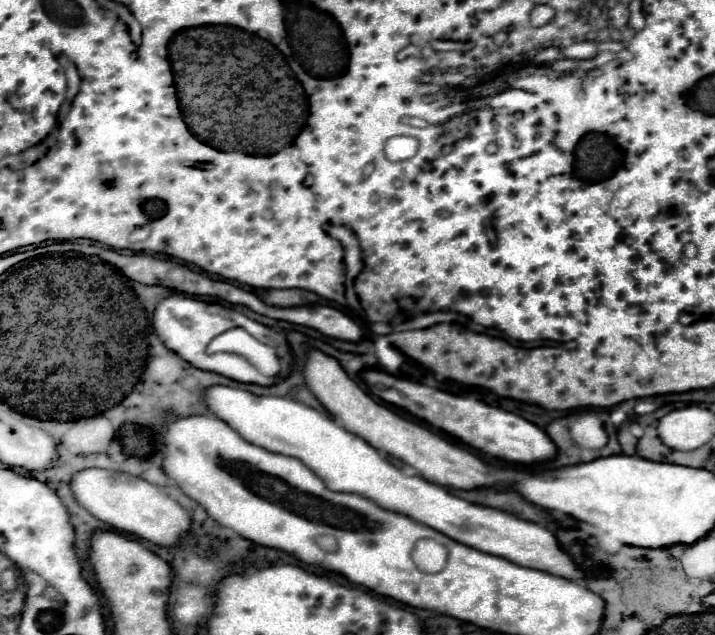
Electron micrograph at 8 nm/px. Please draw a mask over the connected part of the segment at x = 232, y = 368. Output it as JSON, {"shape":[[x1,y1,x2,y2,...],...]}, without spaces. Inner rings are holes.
{"shape":[[174,292,166,298,162,298,154,310,154,316,152,316,152,324,154,324,154,330,158,334,158,338,164,342,164,346,168,346,172,352,176,352,178,356,182,356,186,362,190,362,192,366,200,368,200,370,212,370,212,372,218,372,218,374,224,374,232,380,238,380,238,382,246,382,246,384,260,384,260,386,270,386,274,384,274,378,266,378,262,376,252,364,248,364,244,358,240,356,234,356,234,354,216,354,216,356,210,356,206,354,206,346,212,338,216,338,218,334,230,330,232,326,242,326,246,328,254,338,258,338,260,342,272,346,276,350,276,354,280,356,280,362,282,362,282,374,288,374,290,372,290,366,292,366,292,354,288,350,288,342,286,342,286,334,282,332,276,332,256,320,250,320,248,316,244,316,242,312,236,312,234,308,230,306,224,306,224,304,218,304,218,302,204,302,200,298,192,298,188,294,182,294,182,292]]}

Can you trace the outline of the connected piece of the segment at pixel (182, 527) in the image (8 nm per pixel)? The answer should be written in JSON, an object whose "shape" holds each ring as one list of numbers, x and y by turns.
{"shape":[[84,468,72,476,70,488,76,502,102,520,108,528,150,540,154,544,172,546,190,528,190,514,176,500,172,500,160,486,132,474,104,468]]}

